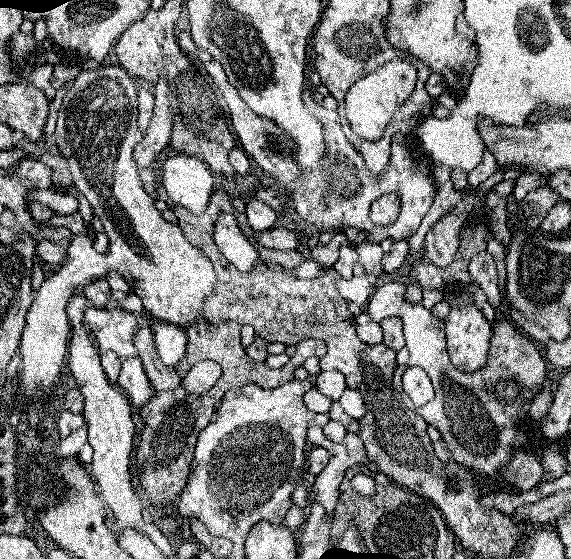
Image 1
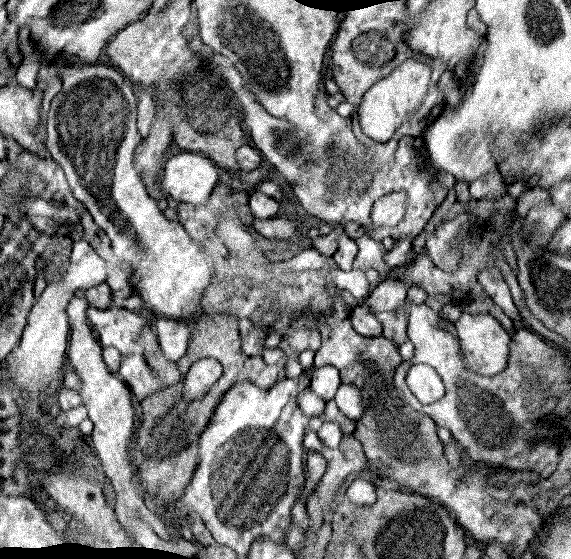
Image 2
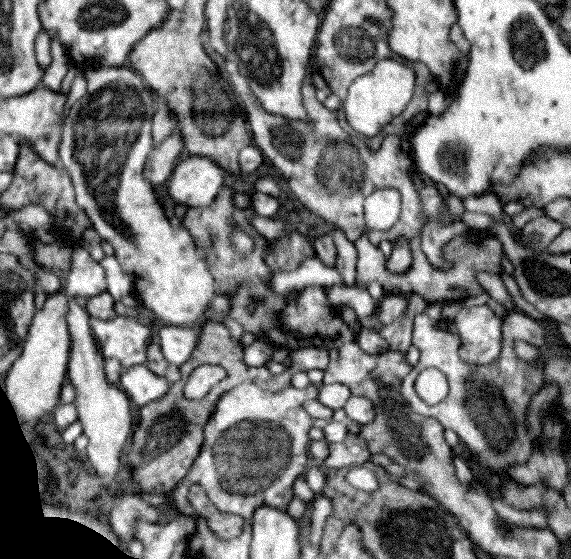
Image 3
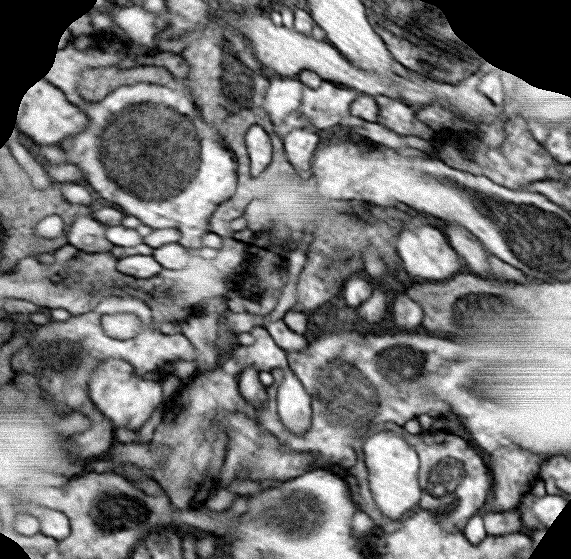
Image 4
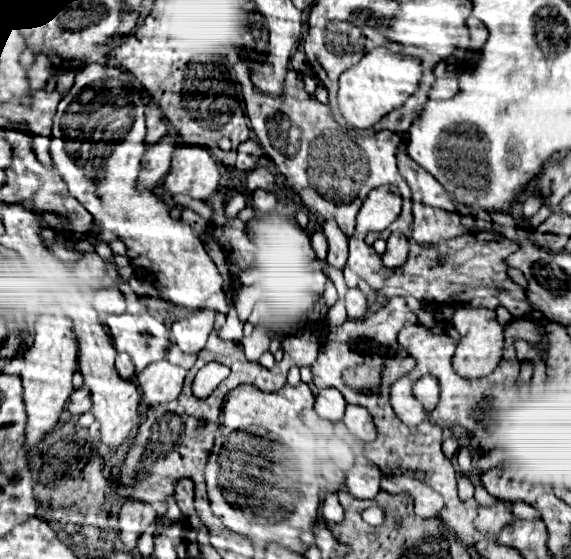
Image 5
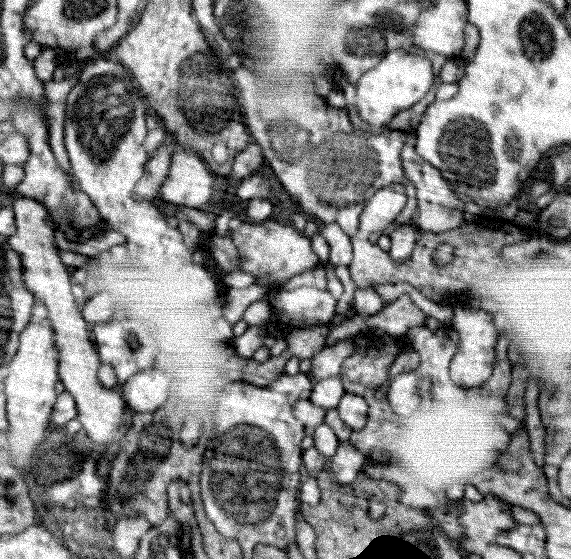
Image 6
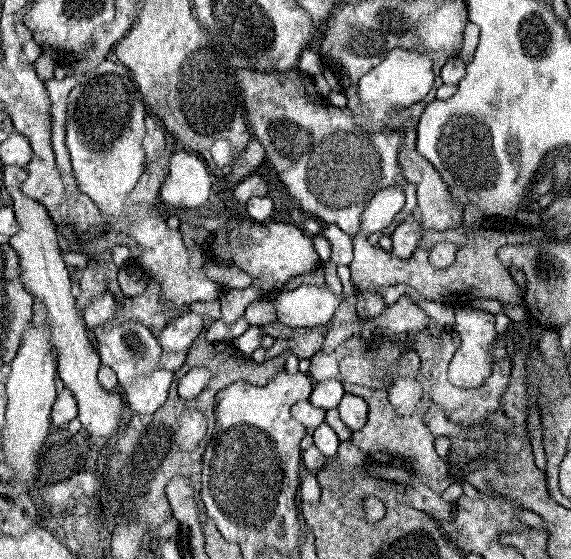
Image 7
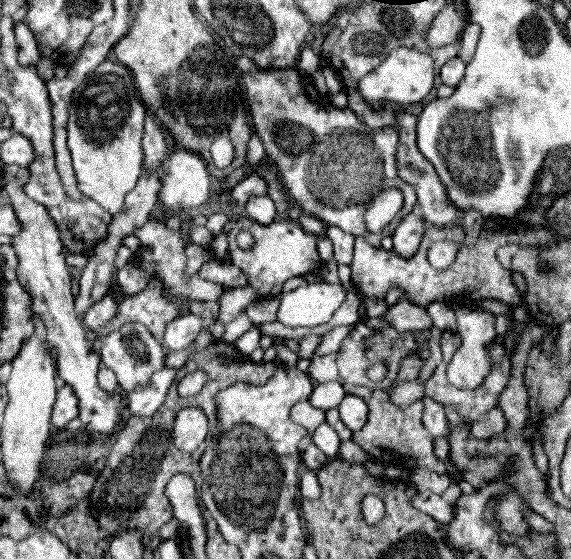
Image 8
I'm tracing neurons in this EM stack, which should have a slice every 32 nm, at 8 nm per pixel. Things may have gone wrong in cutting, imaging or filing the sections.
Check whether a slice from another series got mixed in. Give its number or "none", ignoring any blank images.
none

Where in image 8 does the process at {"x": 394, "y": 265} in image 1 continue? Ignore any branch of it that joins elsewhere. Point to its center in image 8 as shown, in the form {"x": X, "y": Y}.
{"x": 408, "y": 236}

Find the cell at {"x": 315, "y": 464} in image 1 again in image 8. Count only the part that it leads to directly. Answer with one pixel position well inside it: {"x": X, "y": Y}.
{"x": 314, "y": 458}

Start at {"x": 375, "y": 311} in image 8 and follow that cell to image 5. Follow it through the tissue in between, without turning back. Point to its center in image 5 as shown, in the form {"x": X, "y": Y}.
{"x": 356, "y": 305}

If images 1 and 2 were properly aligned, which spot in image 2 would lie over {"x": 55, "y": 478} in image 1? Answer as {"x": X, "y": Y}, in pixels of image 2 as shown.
{"x": 55, "y": 444}

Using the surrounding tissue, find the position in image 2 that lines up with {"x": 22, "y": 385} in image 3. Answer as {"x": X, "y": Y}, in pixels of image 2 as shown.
{"x": 24, "y": 370}

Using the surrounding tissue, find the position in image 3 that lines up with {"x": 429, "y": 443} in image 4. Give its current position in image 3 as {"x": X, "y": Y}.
{"x": 337, "y": 79}

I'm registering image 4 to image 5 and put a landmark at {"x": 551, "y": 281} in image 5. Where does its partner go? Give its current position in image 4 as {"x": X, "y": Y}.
{"x": 120, "y": 509}

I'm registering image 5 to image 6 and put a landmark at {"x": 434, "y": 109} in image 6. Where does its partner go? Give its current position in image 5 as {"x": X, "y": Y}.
{"x": 427, "y": 109}

